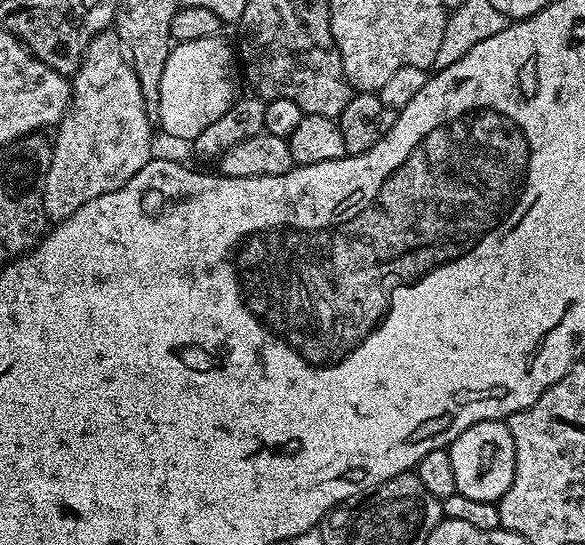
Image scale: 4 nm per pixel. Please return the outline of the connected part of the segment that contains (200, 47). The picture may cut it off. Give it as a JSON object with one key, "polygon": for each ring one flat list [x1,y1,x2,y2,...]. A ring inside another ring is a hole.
{"polygon":[[217,35,214,37,207,37,206,39,190,39,189,41,181,41,173,44,170,55,166,59,166,71,162,71,162,91,160,92,160,111,158,120,160,125,172,137,177,137,180,141,188,141,188,143,195,142,198,135,202,135,202,131,206,131,206,127,210,127,210,123,214,123,214,119,222,119,222,115,226,115,226,111,230,111,230,107,238,99,238,92,236,93,236,77,238,81,238,57,232,49,223,41,223,36]]}

